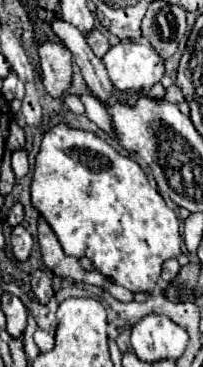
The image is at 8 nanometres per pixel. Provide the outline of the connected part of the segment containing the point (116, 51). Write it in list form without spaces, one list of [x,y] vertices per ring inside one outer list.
[[[121,41],[103,57],[109,79],[119,91],[141,93],[149,91],[165,75],[163,59],[151,45]]]

